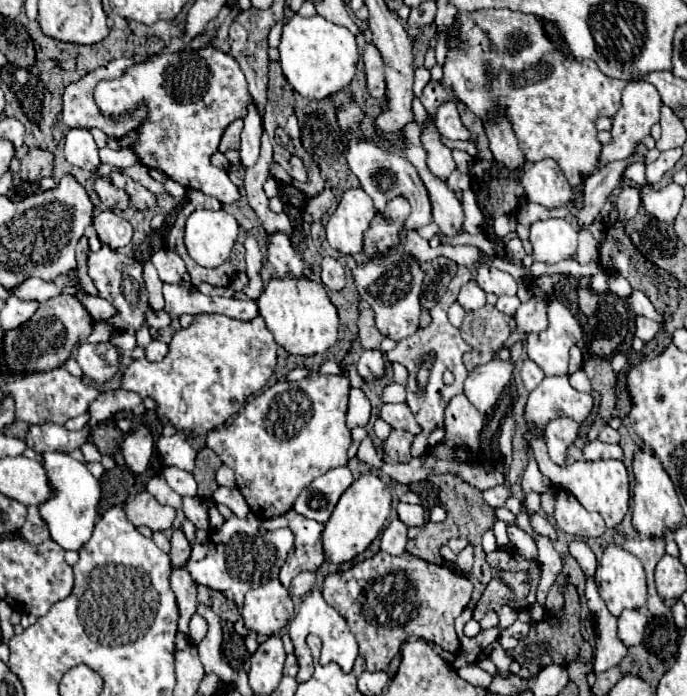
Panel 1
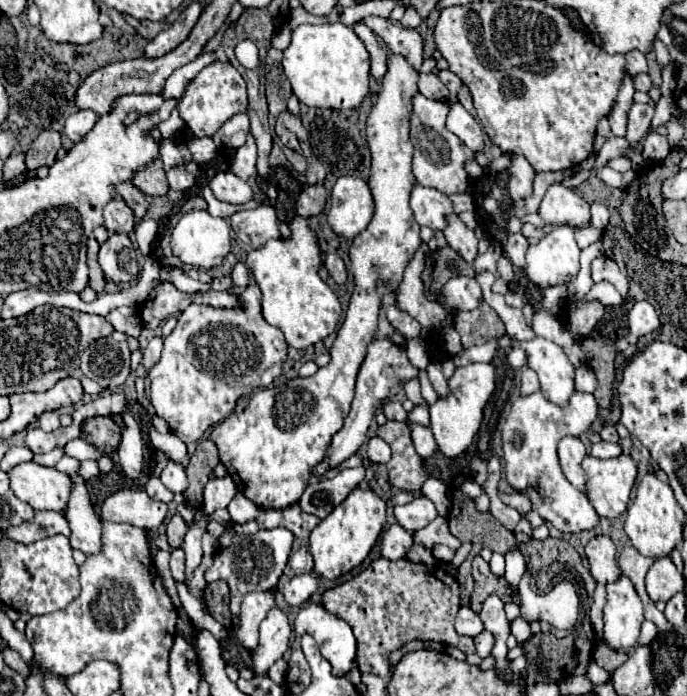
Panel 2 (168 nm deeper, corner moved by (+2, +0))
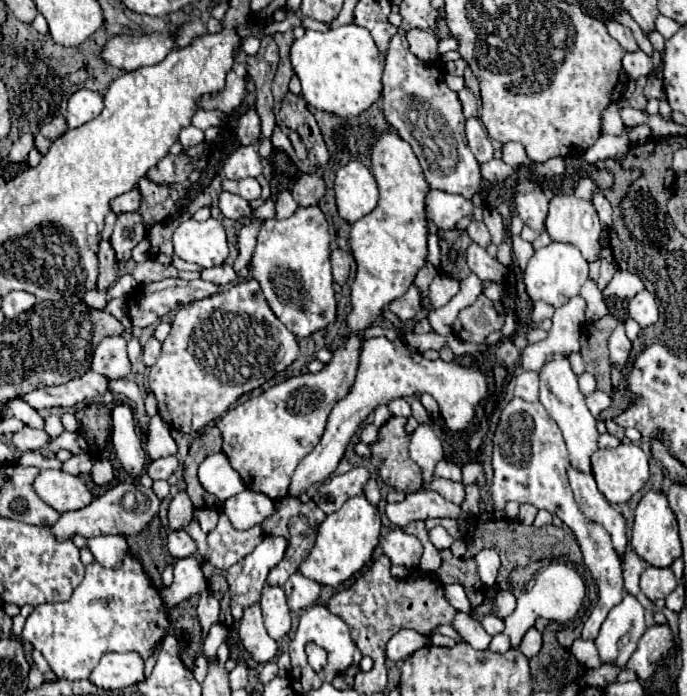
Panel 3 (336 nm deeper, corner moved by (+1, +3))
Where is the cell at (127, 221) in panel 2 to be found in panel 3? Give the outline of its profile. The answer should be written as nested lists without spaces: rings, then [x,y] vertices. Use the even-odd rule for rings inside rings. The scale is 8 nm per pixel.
[[[138,188],[126,192],[126,194],[120,194],[116,196],[112,202],[110,202],[110,208],[114,214],[126,214],[126,212],[136,212],[140,208],[140,192]]]

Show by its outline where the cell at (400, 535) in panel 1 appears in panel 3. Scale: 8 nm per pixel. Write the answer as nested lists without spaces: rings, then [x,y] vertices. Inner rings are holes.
[[[394,528],[382,542],[384,554],[390,558],[392,564],[404,566],[418,566],[422,556],[422,544],[416,536],[406,534],[402,528]]]

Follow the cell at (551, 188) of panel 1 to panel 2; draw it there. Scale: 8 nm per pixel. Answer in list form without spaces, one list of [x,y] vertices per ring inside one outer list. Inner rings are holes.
[[[551,185],[541,201],[539,215],[547,225],[569,225],[573,229],[589,225],[589,203],[563,185]]]

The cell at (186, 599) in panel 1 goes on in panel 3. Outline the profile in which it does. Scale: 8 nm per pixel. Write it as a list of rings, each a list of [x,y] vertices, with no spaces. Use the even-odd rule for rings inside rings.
[[[186,530],[170,532],[170,536],[168,536],[168,552],[170,552],[172,558],[186,558],[186,556],[196,552],[196,544],[188,536]]]

